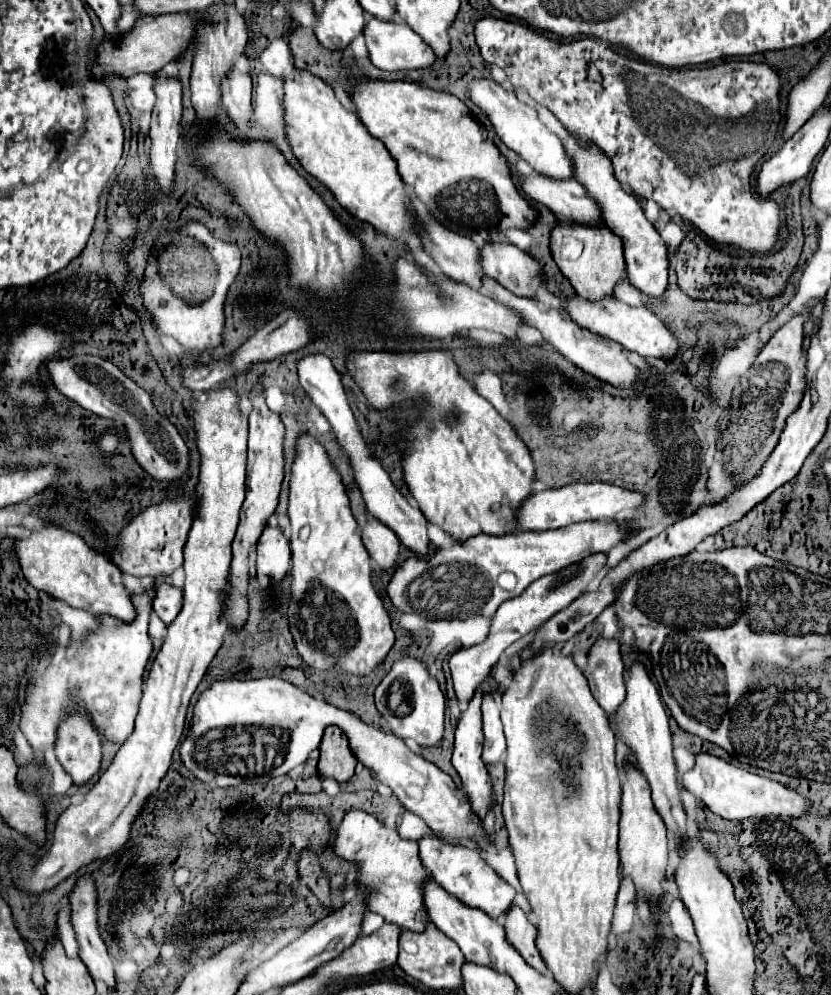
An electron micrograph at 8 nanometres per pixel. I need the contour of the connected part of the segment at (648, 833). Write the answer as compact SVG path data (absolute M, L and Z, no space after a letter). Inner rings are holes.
M620 767L622 771L622 799L620 799L620 863L624 865L622 877L630 877L636 885L638 897L660 899L662 879L668 861L666 845L666 825L662 817L654 811L650 797L650 785L638 767Z

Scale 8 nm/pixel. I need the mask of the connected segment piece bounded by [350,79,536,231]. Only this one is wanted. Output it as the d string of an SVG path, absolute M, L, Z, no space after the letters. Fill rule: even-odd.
M358 79L358 83L352 83L350 87L350 99L370 135L380 139L390 151L402 181L426 205L430 215L434 215L446 227L454 225L460 231L490 231L498 225L502 225L502 229L526 229L534 223L536 211L520 195L506 159L500 155L494 141L488 139L484 125L474 119L470 109L458 97L408 81Z

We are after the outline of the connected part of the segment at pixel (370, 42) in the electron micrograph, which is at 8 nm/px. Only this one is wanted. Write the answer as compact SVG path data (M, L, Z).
M368 17L366 27L362 31L366 37L366 47L370 53L370 61L384 71L404 71L404 69L426 69L434 63L434 51L406 25L396 21L382 21Z

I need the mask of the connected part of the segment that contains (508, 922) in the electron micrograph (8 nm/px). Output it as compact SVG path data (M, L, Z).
M514 905L504 917L504 929L508 941L520 951L524 961L534 969L538 969L540 973L548 973L548 967L536 947L536 937L538 937L536 927L526 919L524 911L518 905Z

